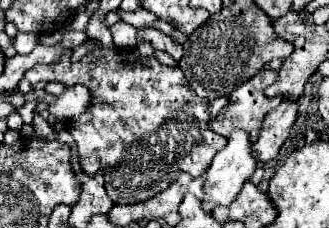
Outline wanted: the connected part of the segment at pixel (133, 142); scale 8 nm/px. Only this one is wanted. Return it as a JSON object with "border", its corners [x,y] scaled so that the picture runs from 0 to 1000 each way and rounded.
{"border":[[[304,202],[274,237],[261,237],[231,281],[213,281],[213,219],[201,219],[176,281],[140,298],[97,298],[91,316],[73,325],[73,342],[91,368],[140,351],[140,360],[195,360],[207,377],[255,368],[280,395],[286,412],[280,465],[249,509],[219,518],[207,535],[207,570],[231,614],[255,754],[261,763],[280,763],[280,746],[316,754],[322,842],[347,895],[413,895],[462,868],[468,851],[505,833],[511,807],[535,789],[529,772],[517,772],[529,754],[571,754],[590,781],[608,772],[626,746],[626,719],[638,719],[638,702],[650,693],[650,675],[687,640],[687,605],[644,579],[632,544],[638,518],[650,518],[657,491],[669,491],[669,474],[693,456],[693,430],[687,421],[657,439],[608,430],[565,368],[559,316],[547,298],[486,281],[474,254],[438,254],[419,237],[419,219]]]}

